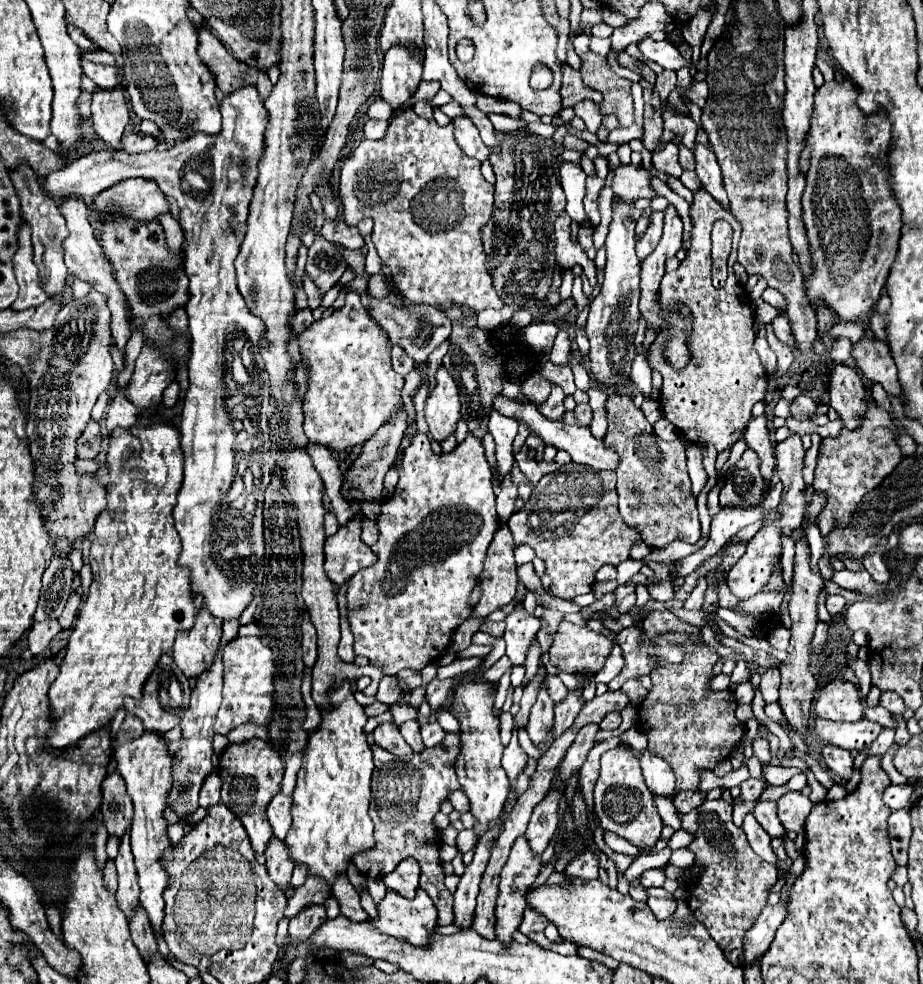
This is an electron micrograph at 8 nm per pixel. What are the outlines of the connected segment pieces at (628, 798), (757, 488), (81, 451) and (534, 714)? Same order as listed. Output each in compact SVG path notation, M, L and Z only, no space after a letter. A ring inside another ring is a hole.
M616 748L608 750L600 758L600 776L594 788L594 812L604 830L612 830L618 836L626 838L634 846L652 848L662 832L662 820L656 810L656 802L648 786L644 784L644 776L640 772L638 758L632 750Z
M748 448L736 466L728 468L726 484L720 492L720 504L738 504L738 506L756 506L764 498L764 480L760 476L760 460Z
M90 420L82 436L76 440L76 454L78 458L96 458L102 446L102 434L100 434L100 424Z
M542 684L542 690L538 692L538 700L532 706L528 726L526 726L526 732L534 742L534 746L540 750L540 754L546 754L546 750L554 742L552 724L554 724L554 702L548 696L546 686Z

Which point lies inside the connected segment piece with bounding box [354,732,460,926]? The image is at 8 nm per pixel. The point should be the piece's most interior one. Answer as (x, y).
(406, 793)

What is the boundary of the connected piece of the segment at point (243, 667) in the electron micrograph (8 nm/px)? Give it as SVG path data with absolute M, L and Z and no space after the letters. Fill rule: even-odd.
M246 636L246 638L234 638L224 648L224 690L222 690L222 706L216 716L214 732L216 734L228 734L232 728L244 724L244 722L256 722L256 724L268 724L274 708L272 692L274 692L274 680L276 676L276 658L270 650L270 646L258 638L258 636Z

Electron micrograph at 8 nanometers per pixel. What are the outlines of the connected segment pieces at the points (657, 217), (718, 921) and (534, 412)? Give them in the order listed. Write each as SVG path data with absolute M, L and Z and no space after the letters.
M662 212L650 214L650 224L648 224L646 232L636 242L636 254L640 260L644 260L652 252L652 248L656 248L656 244L660 240L660 232L662 232L662 218L664 218Z
M705 800L699 812L696 808L686 814L676 814L682 822L682 830L694 836L688 850L694 854L694 866L702 868L702 872L684 888L688 906L694 918L708 928L726 958L732 964L742 964L744 932L752 928L766 906L772 886L778 882L778 868L754 854L744 830L732 822L732 806L724 800Z
M504 394L494 396L494 408L496 408L498 412L502 412L504 416L510 416L510 418L518 420L520 424L524 424L524 426L530 430L530 434L542 438L544 444L554 446L554 448L558 448L558 450L566 450L566 452L572 456L574 462L592 466L592 468L596 468L596 470L614 470L614 468L616 468L616 454L614 454L610 448L606 448L600 440L592 438L590 428L584 428L584 426L568 426L568 424L564 424L564 422L550 420L550 418L546 418L544 414L540 414L540 410L538 410L536 404L532 404L532 402L522 402L522 400L510 400L510 398L506 398Z

